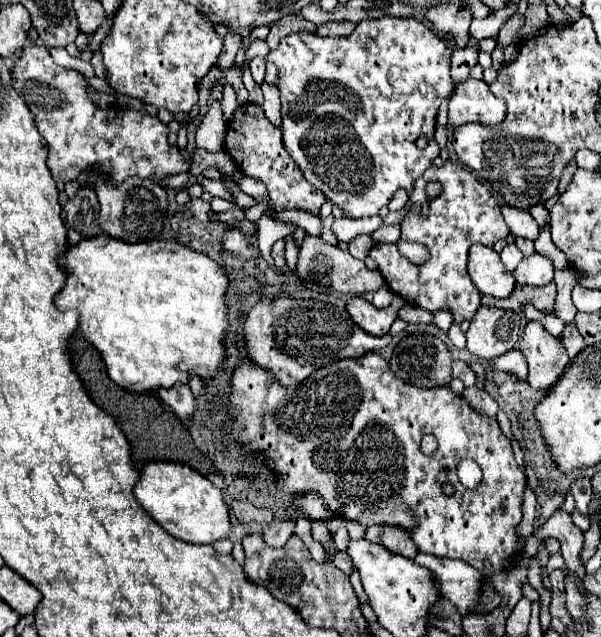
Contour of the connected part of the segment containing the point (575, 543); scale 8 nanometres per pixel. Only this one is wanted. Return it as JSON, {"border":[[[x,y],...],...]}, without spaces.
{"border":[[[556,511],[524,546],[524,554],[533,557],[539,550],[539,542],[546,537],[556,537],[562,543],[562,557],[566,561],[566,573],[578,573],[584,579],[584,565],[580,563],[580,551],[584,545],[584,533],[572,523],[570,513]]]}

